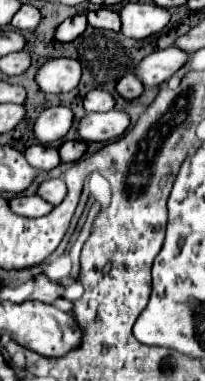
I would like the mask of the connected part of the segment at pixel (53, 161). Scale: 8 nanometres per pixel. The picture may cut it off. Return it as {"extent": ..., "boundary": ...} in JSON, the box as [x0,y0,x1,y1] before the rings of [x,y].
{"extent":[25,143,61,171],"boundary":[[[43,143],[31,145],[25,151],[25,157],[27,157],[29,165],[33,165],[35,169],[41,169],[41,171],[49,171],[61,163],[59,149],[53,145],[43,145]]]}

